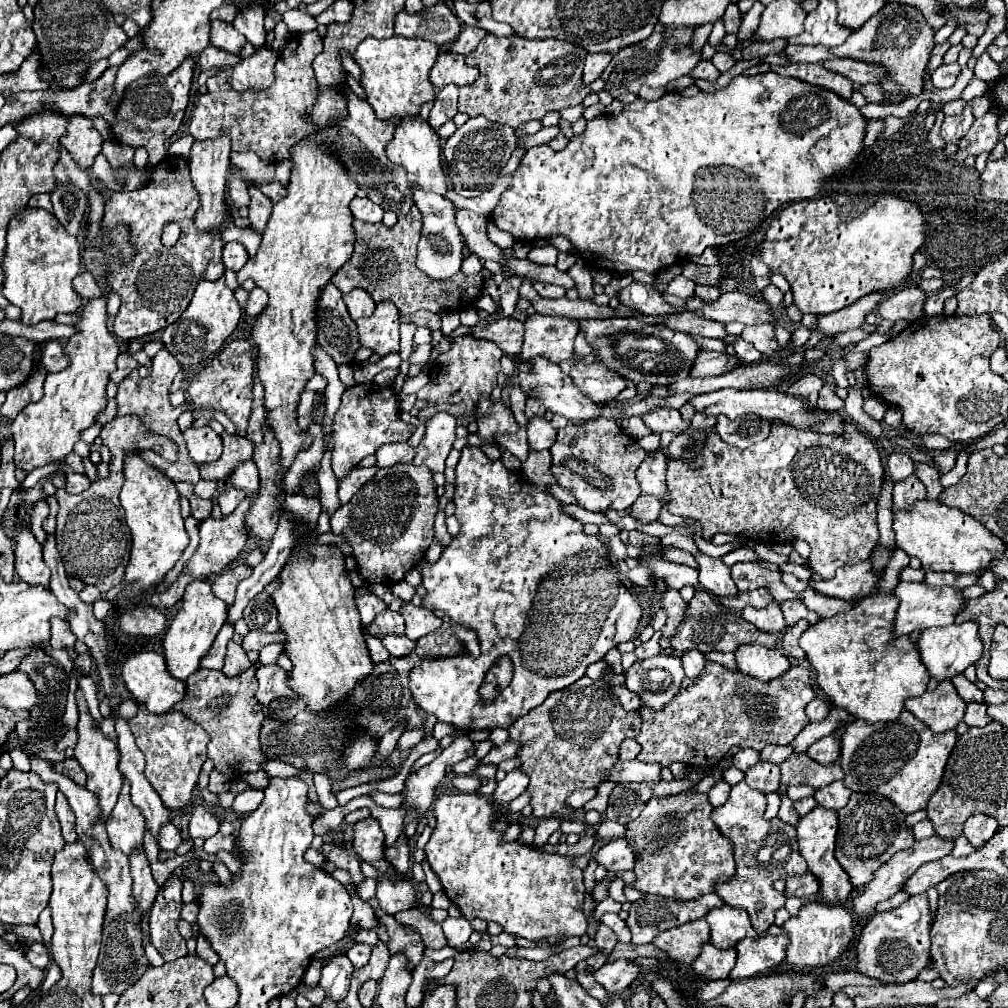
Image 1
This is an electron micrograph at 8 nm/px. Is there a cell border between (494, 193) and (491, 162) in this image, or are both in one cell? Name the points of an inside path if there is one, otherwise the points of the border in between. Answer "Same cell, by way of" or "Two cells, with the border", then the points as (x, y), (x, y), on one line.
Two cells, with the border (467, 198), (478, 197), (491, 189), (493, 183), (500, 177), (500, 172), (508, 165), (509, 159), (516, 149)

